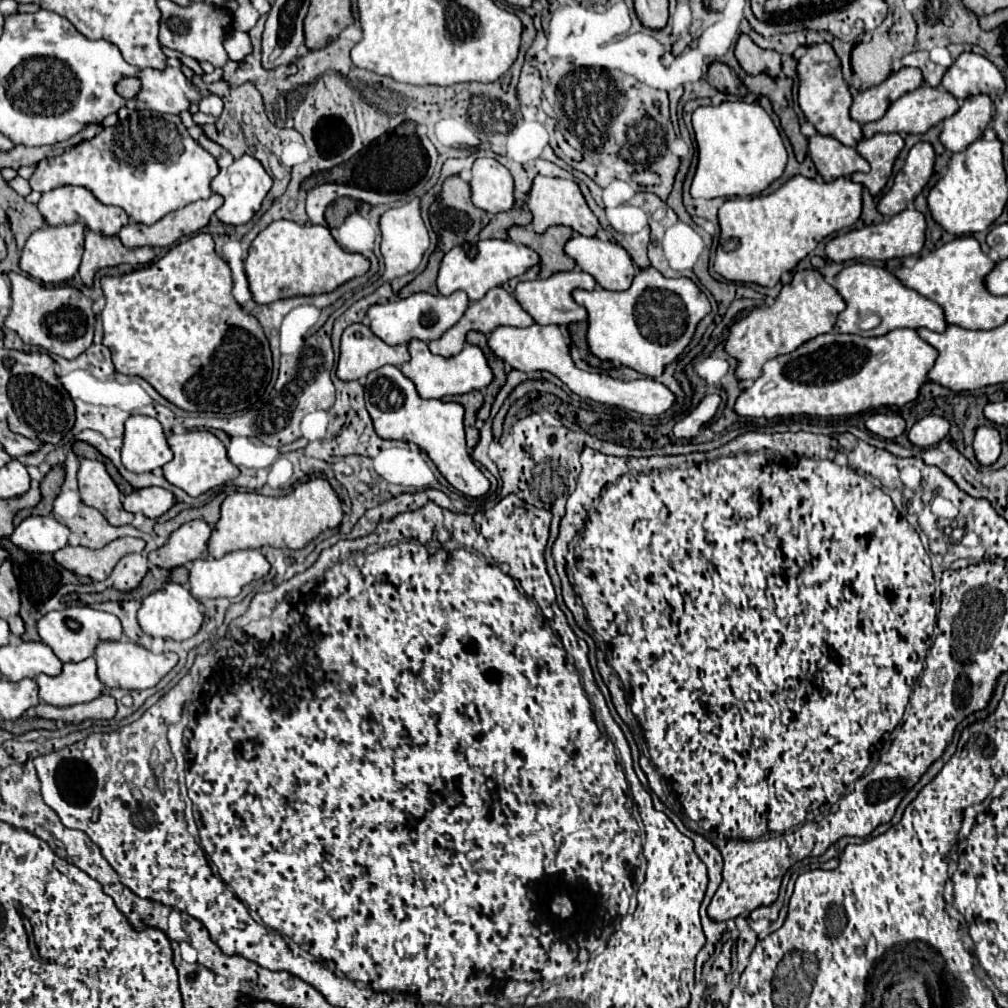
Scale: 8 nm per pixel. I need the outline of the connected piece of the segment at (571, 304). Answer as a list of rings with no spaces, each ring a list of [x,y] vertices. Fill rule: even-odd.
[[[561,271],[555,273],[547,279],[535,279],[535,281],[521,281],[515,289],[515,297],[521,303],[521,307],[535,319],[535,323],[539,325],[569,325],[569,323],[577,323],[577,321],[585,321],[587,319],[587,311],[585,307],[577,305],[571,297],[571,293],[575,289],[585,289],[585,291],[593,291],[597,287],[597,281],[593,275],[585,273],[585,271]]]

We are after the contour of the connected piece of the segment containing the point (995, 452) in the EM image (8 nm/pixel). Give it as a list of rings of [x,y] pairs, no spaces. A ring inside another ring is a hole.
[[[979,427],[973,441],[977,461],[987,467],[993,465],[1001,453],[1001,437],[995,427]]]

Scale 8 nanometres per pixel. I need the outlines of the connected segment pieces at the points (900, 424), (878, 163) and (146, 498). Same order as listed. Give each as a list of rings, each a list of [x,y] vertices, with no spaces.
[[[875,413],[865,421],[865,427],[879,435],[881,439],[893,441],[895,437],[899,437],[905,431],[905,421],[901,415],[885,415],[885,413]]]
[[[877,133],[871,139],[863,139],[855,149],[863,159],[867,159],[871,171],[865,175],[857,173],[853,179],[865,185],[869,193],[877,197],[893,171],[893,163],[899,151],[903,149],[903,137],[899,133]]]
[[[145,487],[127,495],[123,501],[123,507],[129,513],[143,513],[145,517],[157,519],[165,515],[173,507],[173,503],[175,503],[175,497],[171,491],[161,487]]]

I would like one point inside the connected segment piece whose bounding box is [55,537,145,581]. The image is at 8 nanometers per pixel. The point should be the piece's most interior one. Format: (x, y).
(98, 565)

